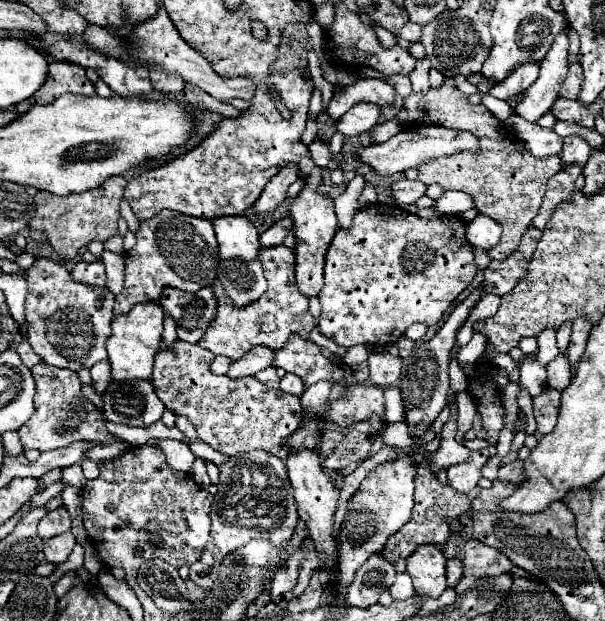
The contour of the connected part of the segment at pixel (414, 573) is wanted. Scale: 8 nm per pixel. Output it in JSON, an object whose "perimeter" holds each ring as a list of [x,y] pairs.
{"perimeter":[[[420,545],[408,559],[406,571],[414,581],[414,589],[420,595],[440,597],[446,585],[446,559],[438,545]]]}

